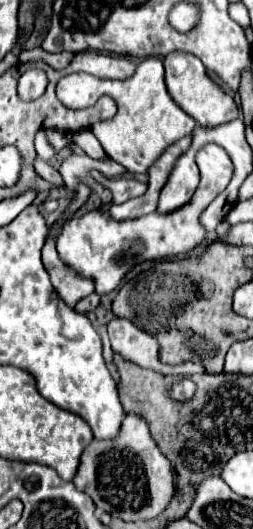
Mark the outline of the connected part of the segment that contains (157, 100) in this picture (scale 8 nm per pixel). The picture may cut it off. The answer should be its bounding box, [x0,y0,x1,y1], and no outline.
[57,57,197,173]

